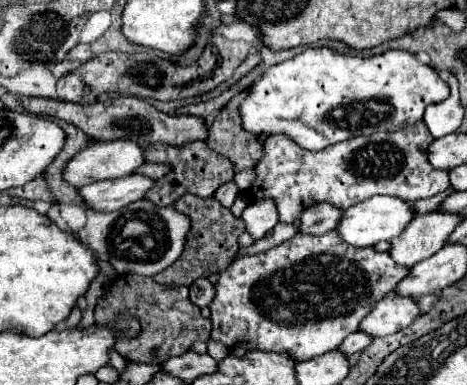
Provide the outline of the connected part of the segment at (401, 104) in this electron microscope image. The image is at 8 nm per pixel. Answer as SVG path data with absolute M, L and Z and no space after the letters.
M307 48L299 56L271 66L253 86L249 96L241 102L243 128L253 134L287 134L307 150L327 148L329 144L349 140L361 134L395 132L403 126L415 124L423 118L429 104L441 102L449 96L447 82L431 68L421 64L415 54L407 50L387 50L377 56L361 58L347 56L333 48Z

